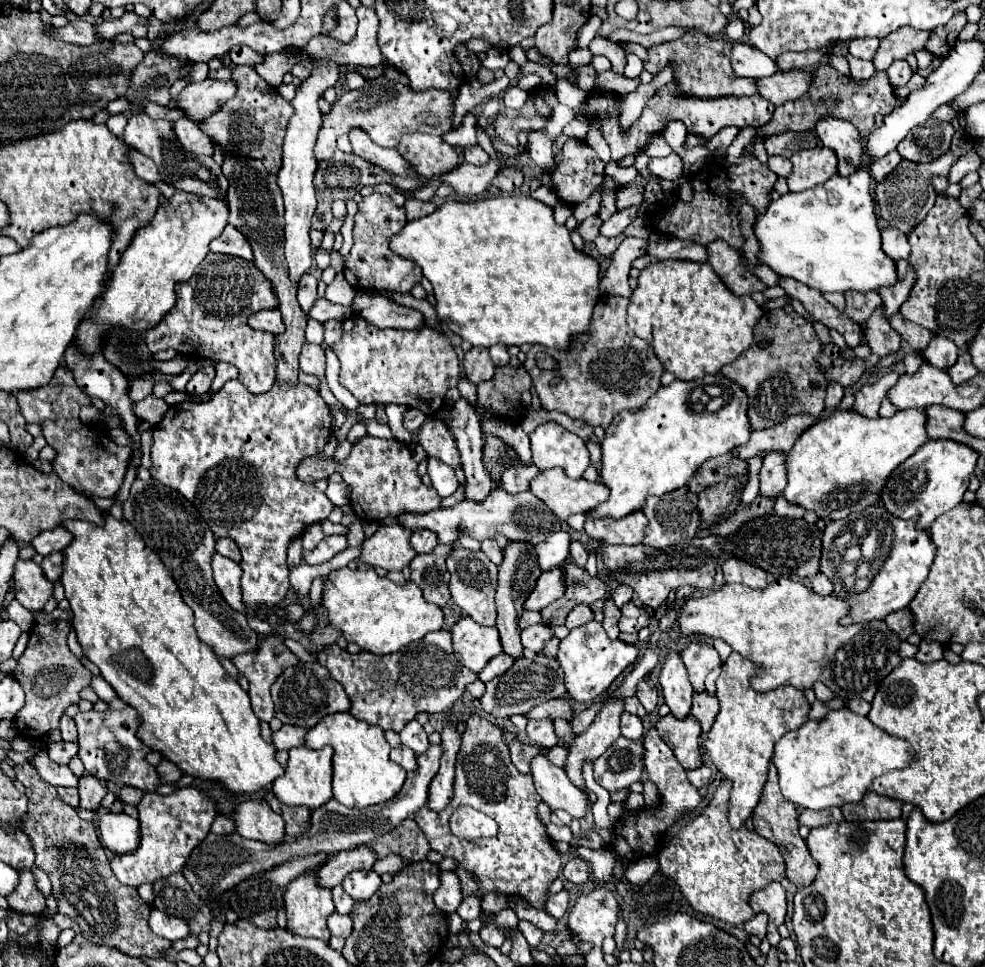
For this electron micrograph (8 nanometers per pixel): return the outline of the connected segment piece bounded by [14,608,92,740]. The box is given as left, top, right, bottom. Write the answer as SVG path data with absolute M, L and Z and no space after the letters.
M56 608L50 616L46 616L44 612L34 614L34 628L30 632L28 648L14 670L14 678L26 692L26 704L16 714L14 726L22 736L28 736L32 740L44 738L50 730L58 728L58 720L64 714L66 706L78 702L80 690L90 686L92 672L80 664L80 660L70 652L66 644L70 618L72 614L60 608Z

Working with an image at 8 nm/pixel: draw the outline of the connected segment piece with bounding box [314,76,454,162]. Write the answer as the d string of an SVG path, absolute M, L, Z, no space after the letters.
M382 76L376 80L368 80L362 88L350 90L342 98L336 100L330 114L324 116L314 152L316 152L318 162L328 160L336 150L338 136L346 134L352 126L358 126L364 132L368 132L368 136L372 136L372 140L384 148L396 148L398 140L410 132L442 136L454 130L452 116L454 116L454 98L448 90L430 88L426 92L416 92L402 82L394 82Z

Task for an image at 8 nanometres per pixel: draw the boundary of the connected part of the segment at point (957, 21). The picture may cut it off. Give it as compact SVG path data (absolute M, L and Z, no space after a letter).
M958 12L954 14L954 18L950 20L950 24L944 24L942 28L934 28L934 32L930 34L928 42L926 42L926 48L938 56L938 58L944 58L946 52L950 52L950 48L958 42L958 34L960 30L966 26L966 14L964 12Z

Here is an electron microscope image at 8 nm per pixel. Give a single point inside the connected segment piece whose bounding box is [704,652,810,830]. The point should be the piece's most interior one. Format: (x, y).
(740, 743)

